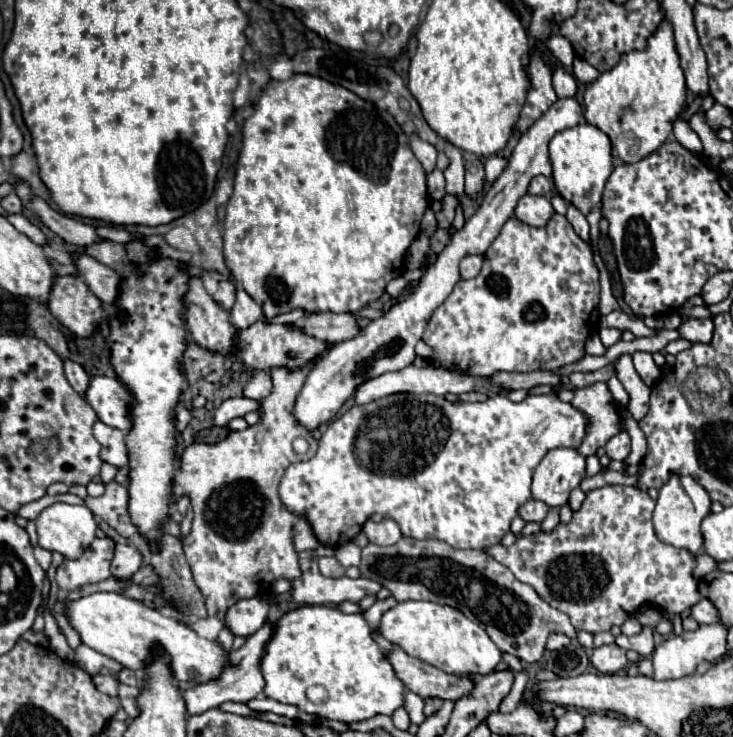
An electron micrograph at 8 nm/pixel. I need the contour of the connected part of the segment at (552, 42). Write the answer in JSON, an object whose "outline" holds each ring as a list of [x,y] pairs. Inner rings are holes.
{"outline":[[[562,35],[550,37],[550,39],[548,39],[548,49],[550,49],[550,53],[556,57],[556,61],[560,61],[562,65],[572,65],[574,49],[572,49],[570,41],[566,41]]]}

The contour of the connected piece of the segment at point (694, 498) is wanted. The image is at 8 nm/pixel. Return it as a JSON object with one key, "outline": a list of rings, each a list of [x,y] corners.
{"outline":[[[670,477],[670,481],[660,489],[658,495],[658,503],[654,509],[654,529],[656,535],[664,541],[670,543],[678,549],[686,549],[692,555],[698,555],[702,545],[704,545],[704,537],[700,533],[700,523],[704,521],[704,517],[710,515],[710,497],[706,493],[706,489],[696,483],[692,477]]]}

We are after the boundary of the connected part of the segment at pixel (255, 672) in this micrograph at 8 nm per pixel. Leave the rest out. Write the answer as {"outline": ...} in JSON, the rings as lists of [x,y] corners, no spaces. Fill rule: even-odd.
{"outline":[[[268,619],[252,637],[246,639],[246,643],[238,649],[238,651],[230,651],[230,665],[224,673],[220,681],[210,681],[210,683],[202,683],[196,687],[190,687],[186,691],[182,691],[184,697],[184,705],[186,705],[186,713],[188,715],[196,715],[196,713],[206,713],[212,707],[218,707],[224,701],[248,701],[254,699],[258,693],[264,691],[264,675],[260,673],[260,657],[264,657],[264,645],[268,645],[268,637],[272,637],[272,629],[276,629],[276,621],[278,619]]]}

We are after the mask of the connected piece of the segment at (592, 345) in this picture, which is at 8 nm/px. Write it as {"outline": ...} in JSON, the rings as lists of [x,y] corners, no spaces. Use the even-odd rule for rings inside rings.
{"outline":[[[592,335],[592,337],[586,341],[586,353],[588,353],[588,355],[604,355],[604,353],[606,353],[606,347],[602,345],[602,341],[600,341],[598,335]]]}

